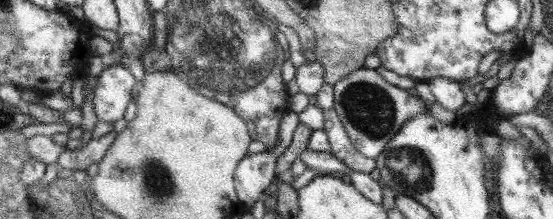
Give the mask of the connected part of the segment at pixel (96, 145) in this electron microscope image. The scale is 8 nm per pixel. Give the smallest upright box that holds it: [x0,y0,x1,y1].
[54,131,116,170]

